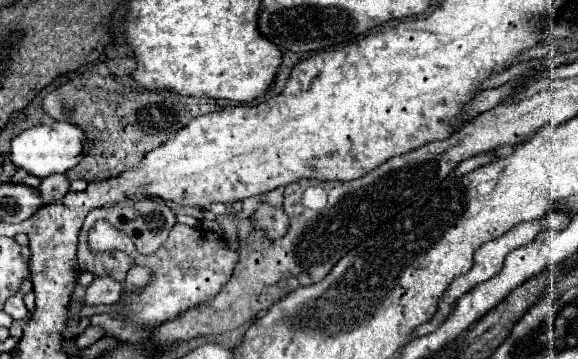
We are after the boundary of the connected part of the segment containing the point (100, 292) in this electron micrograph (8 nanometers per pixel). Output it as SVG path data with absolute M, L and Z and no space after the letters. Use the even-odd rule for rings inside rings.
M104 275L92 281L84 299L86 299L86 305L102 305L102 303L112 305L112 303L118 303L120 293L122 293L122 283Z

